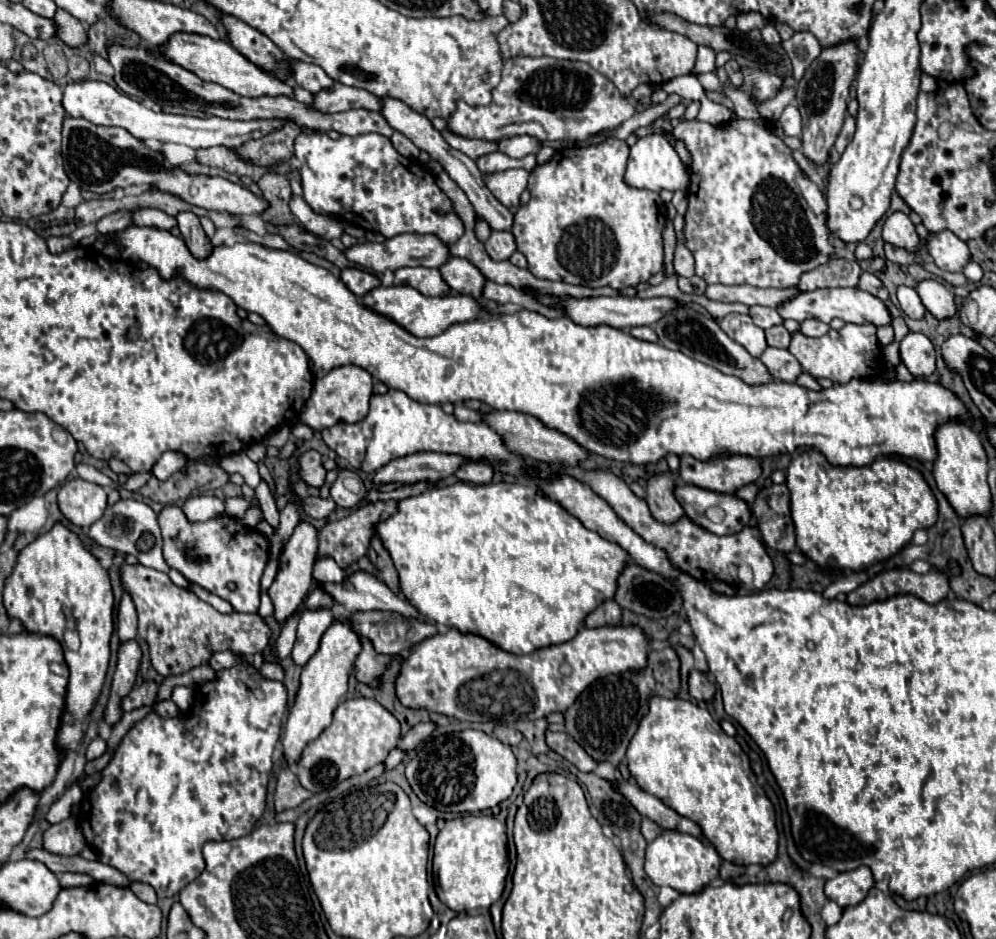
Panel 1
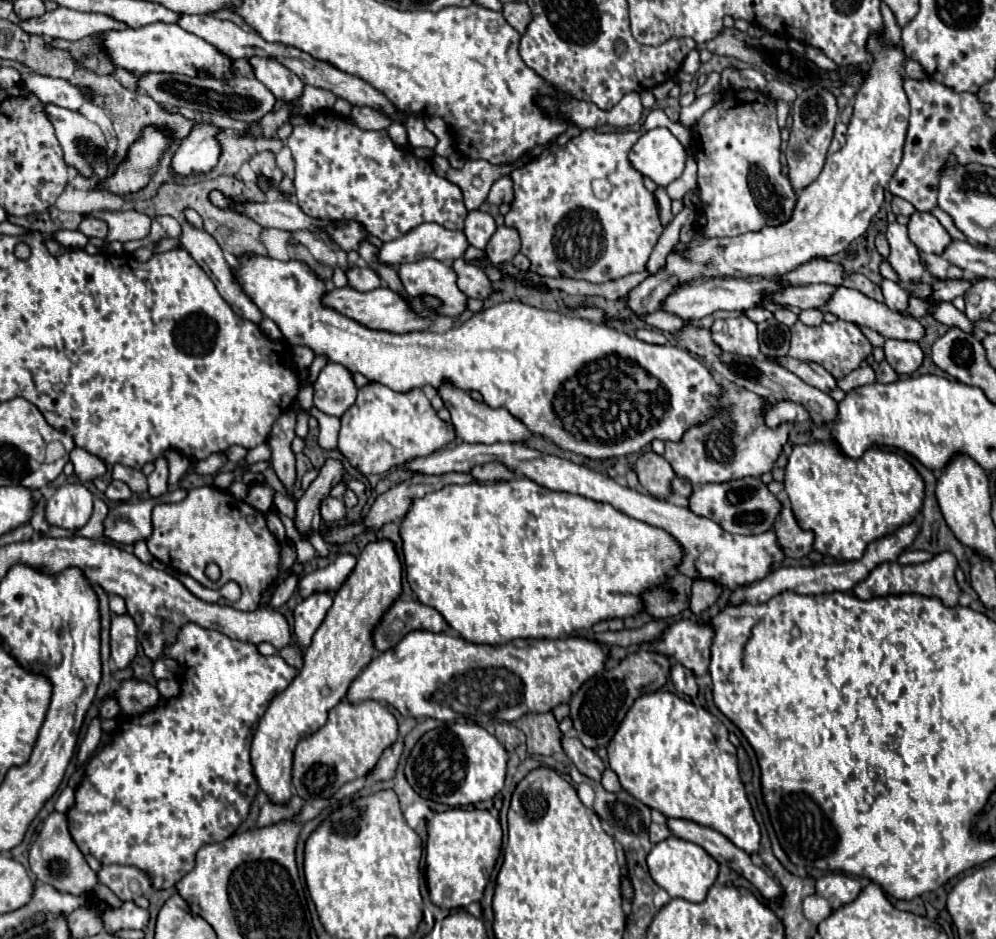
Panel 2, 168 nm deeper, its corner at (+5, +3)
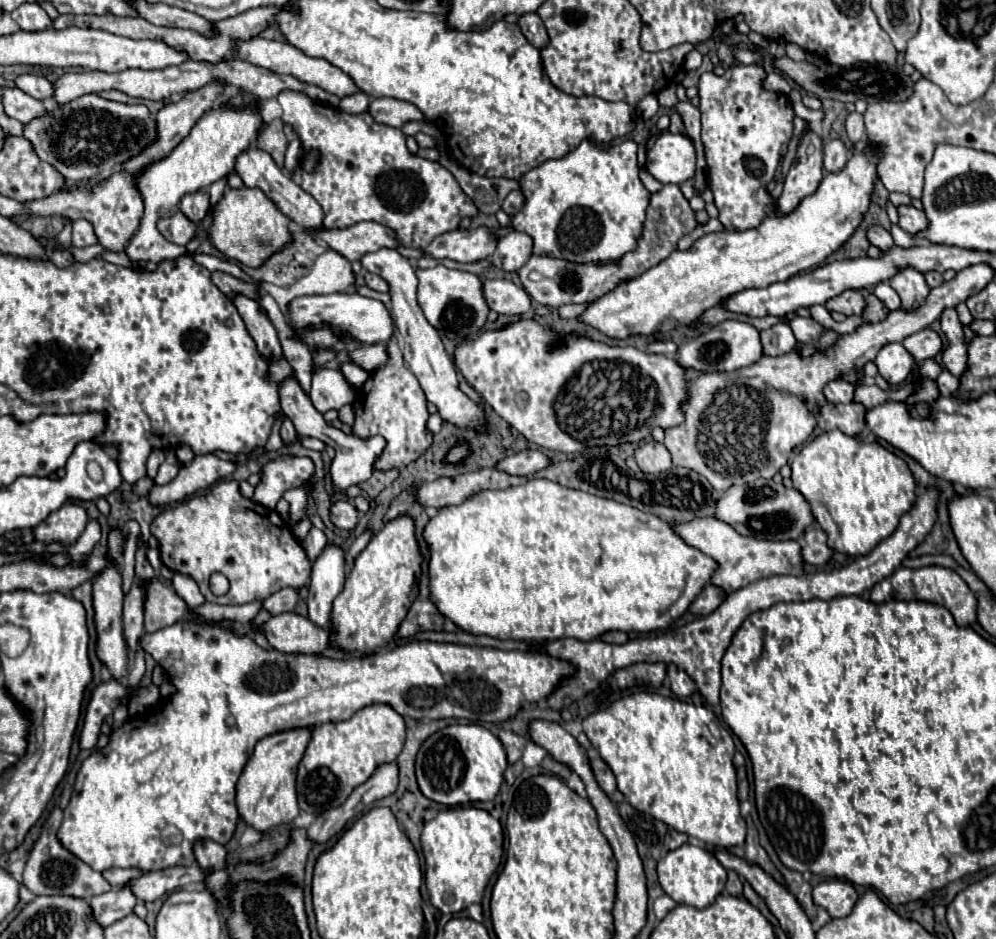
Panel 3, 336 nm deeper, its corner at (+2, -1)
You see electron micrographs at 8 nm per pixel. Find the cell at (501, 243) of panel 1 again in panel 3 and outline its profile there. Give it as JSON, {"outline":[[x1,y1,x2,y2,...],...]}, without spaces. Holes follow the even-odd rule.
{"outline":[[515,230,499,240,497,250,491,254,489,260,493,266,497,266,501,270,517,272,527,262,527,258,531,258,531,254,533,254,531,236]]}

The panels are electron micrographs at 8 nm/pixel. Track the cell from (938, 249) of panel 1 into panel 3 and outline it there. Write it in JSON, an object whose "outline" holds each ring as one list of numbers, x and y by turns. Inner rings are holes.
{"outline":[[907,204,907,206,897,206,899,212,899,226,907,232,907,234,917,234,919,230,927,228,927,218,921,210,917,210,915,206]]}

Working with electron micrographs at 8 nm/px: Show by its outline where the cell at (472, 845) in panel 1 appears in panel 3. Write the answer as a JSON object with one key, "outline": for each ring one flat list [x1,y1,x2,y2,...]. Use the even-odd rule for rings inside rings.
{"outline":[[472,805,446,808,425,822,421,850,425,856,425,884,431,904,445,914,453,914,481,902,489,878,501,864,503,841,504,831,499,820,487,810]]}

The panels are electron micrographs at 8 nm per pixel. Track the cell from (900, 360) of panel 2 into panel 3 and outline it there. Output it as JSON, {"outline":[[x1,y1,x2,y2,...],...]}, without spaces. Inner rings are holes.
{"outline":[[897,342,883,346,873,362,875,362,879,374,891,386,903,384,915,366,915,358,911,358,911,354,905,350,905,346,897,344]]}

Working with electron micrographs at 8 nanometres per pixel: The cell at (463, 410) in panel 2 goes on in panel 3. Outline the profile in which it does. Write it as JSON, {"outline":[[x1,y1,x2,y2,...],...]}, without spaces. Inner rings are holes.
{"outline":[[381,248,377,252,365,254,359,262,367,272,379,274,391,286,391,290,389,290,389,294,391,294,391,316,393,316,393,322,395,322,395,326,397,326,397,330,405,342,403,360,409,366,409,370,415,374,415,378,419,380,427,400,437,406,443,420,447,420,459,428,471,426,475,430,485,430,487,426,485,426,483,410,457,388,455,366,453,366,451,358,447,356,437,330,427,322,427,318,423,316,423,310,417,304,417,298,415,298,417,276,415,276,411,262,405,256,401,256,397,250,389,250,389,248]]}

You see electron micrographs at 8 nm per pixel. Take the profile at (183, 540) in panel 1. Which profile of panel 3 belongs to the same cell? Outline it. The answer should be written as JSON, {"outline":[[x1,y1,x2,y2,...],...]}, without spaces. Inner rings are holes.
{"outline":[[225,480,215,484,215,488,209,488,203,494,191,496,189,500,183,500,177,506,167,508,151,522,151,532,159,540,159,552,161,560,167,568,173,572,181,572,191,576,201,594,207,602,215,604,245,604,255,600,265,600,267,596,279,592,281,588,295,588,301,590,309,582,311,574,311,560,307,558,307,552,303,550,301,542,293,536,291,526,279,516,275,510,267,510,265,506,259,506,257,502,243,498,239,492,239,484,235,480],[213,572,221,572,229,578,229,592,225,596,215,596,209,590,209,576]]}

